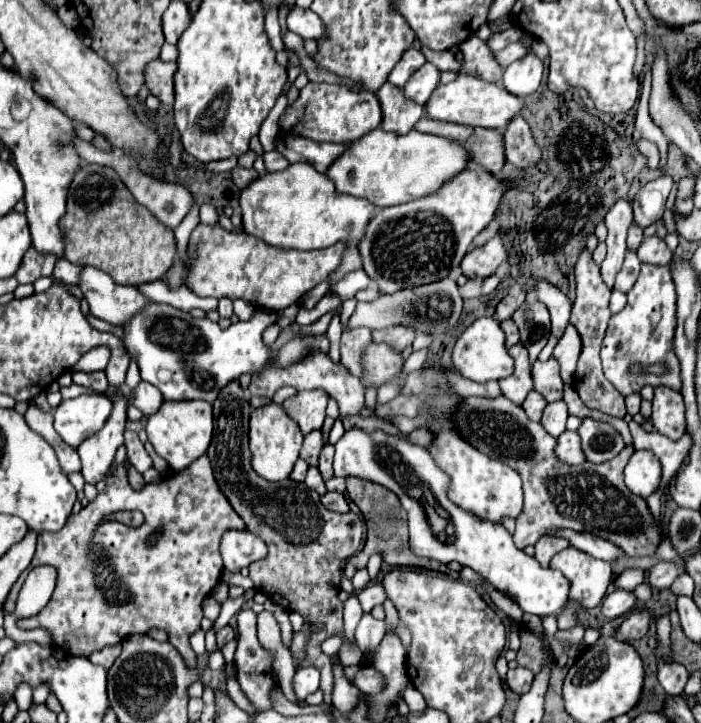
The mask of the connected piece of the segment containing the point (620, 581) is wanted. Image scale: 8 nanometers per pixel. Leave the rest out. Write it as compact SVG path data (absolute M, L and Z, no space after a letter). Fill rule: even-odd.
M626 569L612 581L614 589L634 589L640 583L644 583L644 571L642 569Z

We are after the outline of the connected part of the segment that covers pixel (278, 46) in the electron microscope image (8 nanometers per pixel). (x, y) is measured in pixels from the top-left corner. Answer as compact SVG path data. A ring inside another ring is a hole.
M272 9L266 13L266 35L270 39L270 45L276 51L282 51L284 47L282 39L280 39L280 23L278 23L278 13Z

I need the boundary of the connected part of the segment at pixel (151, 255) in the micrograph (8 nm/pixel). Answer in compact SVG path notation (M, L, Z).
M84 165L76 173L68 189L68 211L60 225L66 241L64 259L74 259L72 263L82 267L94 265L104 273L116 275L118 283L142 285L158 281L176 257L174 231L162 225L142 205L138 205L136 217L136 201L132 193L110 167Z

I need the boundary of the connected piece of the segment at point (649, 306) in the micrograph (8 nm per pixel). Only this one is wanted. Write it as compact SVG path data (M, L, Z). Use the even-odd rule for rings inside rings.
M642 265L636 285L628 291L626 307L610 317L606 337L602 341L602 369L606 379L624 395L640 393L644 385L660 387L666 385L674 391L680 391L680 371L678 359L672 351L672 339L676 329L676 285L672 279L670 267ZM638 365L642 371L634 373L632 367ZM652 365L666 365L666 373L656 375L646 369Z

